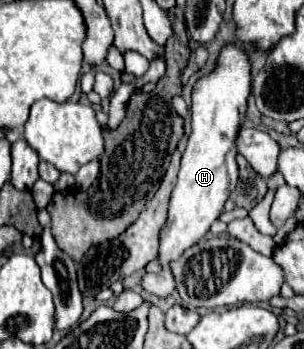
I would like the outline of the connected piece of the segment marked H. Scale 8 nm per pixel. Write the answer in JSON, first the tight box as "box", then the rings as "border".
{"box":[158,47,250,269],"border":[[[224,47],[218,57],[218,67],[200,79],[192,91],[192,133],[188,137],[186,151],[182,155],[182,167],[176,187],[168,205],[168,219],[160,231],[158,261],[162,269],[194,243],[198,243],[218,219],[230,191],[238,181],[236,165],[236,135],[240,121],[247,119],[247,103],[250,95],[250,63],[240,47]]]}

